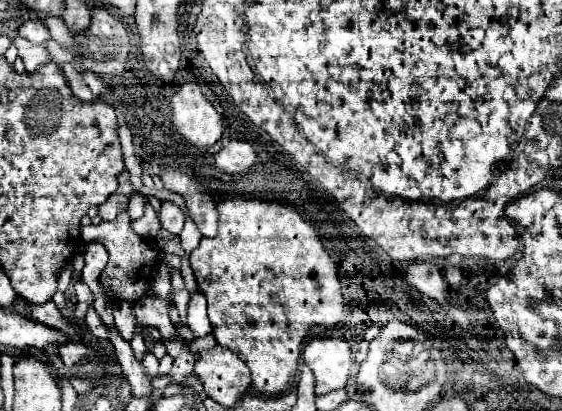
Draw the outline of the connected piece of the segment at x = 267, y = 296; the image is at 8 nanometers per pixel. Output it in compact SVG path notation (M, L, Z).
M229 198L219 202L217 210L217 236L203 238L189 258L197 276L197 284L207 296L213 336L221 346L233 350L249 366L253 378L251 386L259 394L283 394L295 382L299 354L305 340L303 326L311 328L313 324L321 324L335 328L345 310L337 266L325 252L315 228L291 206L257 198Z

